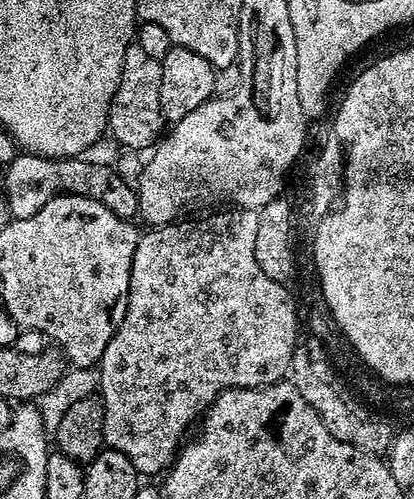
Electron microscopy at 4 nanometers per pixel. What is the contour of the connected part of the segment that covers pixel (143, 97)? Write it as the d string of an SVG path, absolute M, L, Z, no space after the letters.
M133 42L125 50L121 78L111 99L111 107L107 110L107 128L123 143L124 149L144 150L143 148L147 147L150 149L160 139L165 128L163 113L159 110L160 102L161 62L145 54L139 43Z

